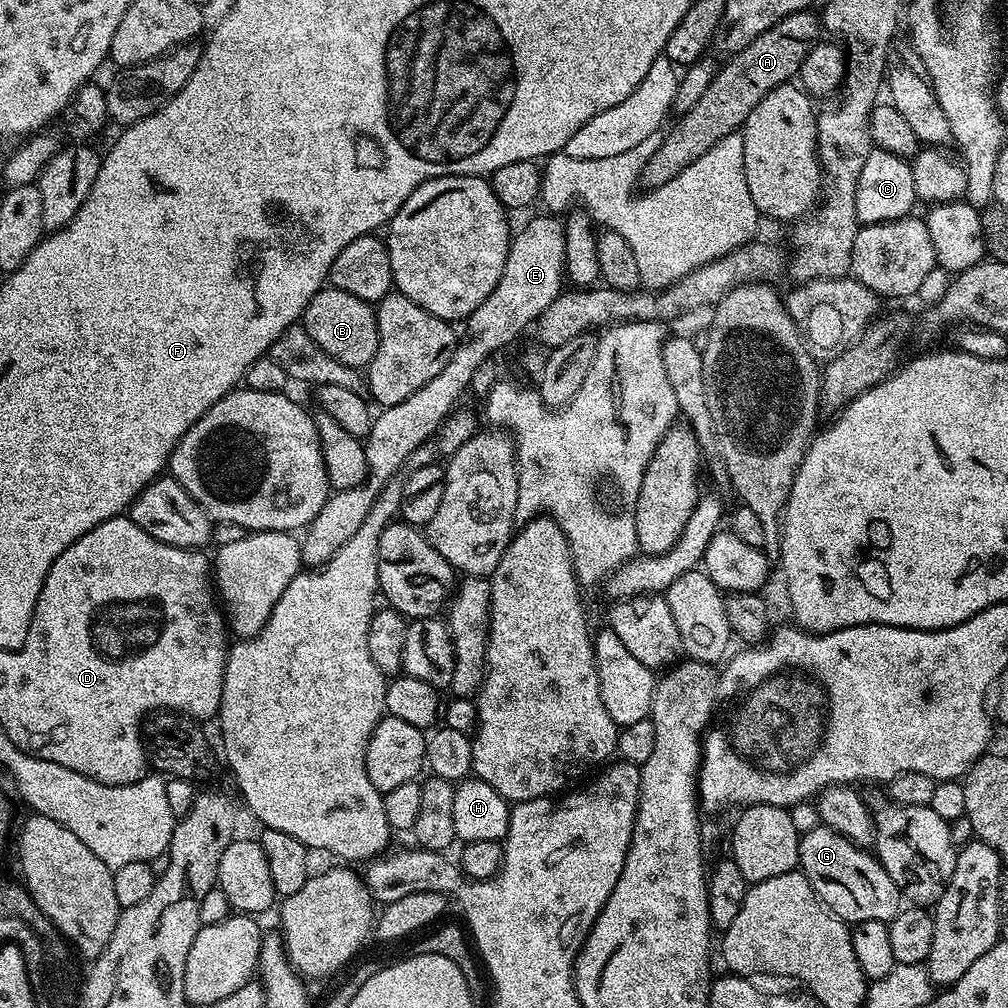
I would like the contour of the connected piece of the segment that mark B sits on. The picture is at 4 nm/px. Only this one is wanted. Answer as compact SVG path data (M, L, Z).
M333 286L320 289L306 306L302 323L313 344L317 344L330 358L351 368L367 369L378 350L378 322L371 303Z

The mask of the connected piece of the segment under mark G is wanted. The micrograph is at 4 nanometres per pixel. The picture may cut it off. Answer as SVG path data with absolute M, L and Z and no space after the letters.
M826 827L803 833L800 838L799 871L816 891L816 897L828 911L849 925L871 920L891 921L902 907L902 897L894 878L886 874L871 851L851 844L842 834Z

